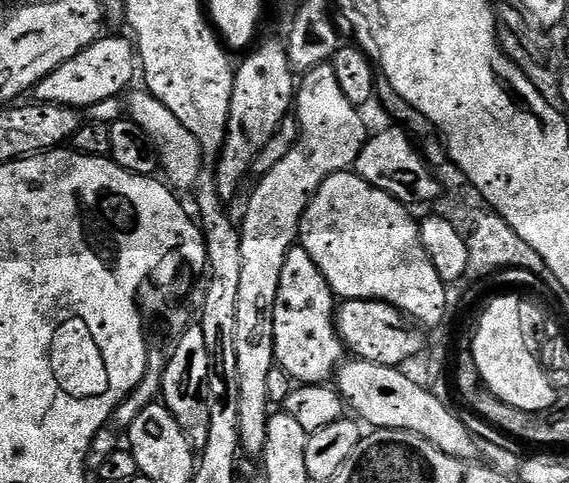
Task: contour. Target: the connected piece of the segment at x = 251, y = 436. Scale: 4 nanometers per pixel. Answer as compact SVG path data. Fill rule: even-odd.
M332 63L320 64L315 66L307 73L300 77L299 87L295 92L295 119L297 121L297 141L291 146L291 150L287 154L287 158L283 158L283 162L275 162L275 166L271 166L271 170L264 173L260 177L261 180L253 188L253 193L249 196L249 205L245 208L245 217L239 220L239 231L241 234L241 249L243 250L243 266L239 270L239 322L235 322L235 351L239 354L239 438L241 439L242 453L247 457L260 457L261 451L265 448L267 442L267 422L271 415L271 401L267 394L267 378L275 366L273 358L273 315L275 314L275 294L279 294L279 274L283 274L283 262L287 258L287 254L295 247L299 240L301 230L301 219L305 216L305 211L314 194L319 190L319 186L323 186L323 182L327 182L327 178L331 178L340 172L350 171L356 165L359 154L363 150L367 139L367 131L365 132L365 120L360 116L358 105L347 102L347 98L343 98L343 90L339 87L338 80L335 79L335 70Z

